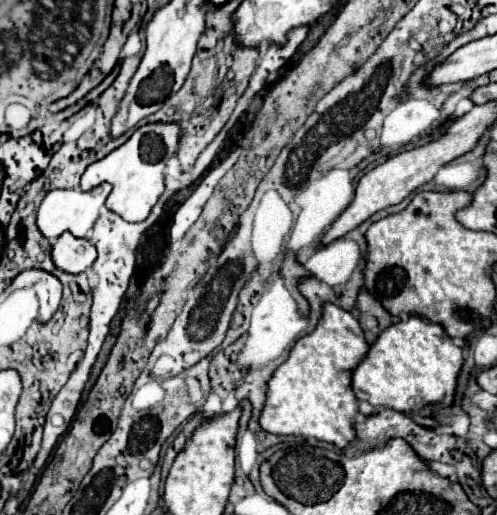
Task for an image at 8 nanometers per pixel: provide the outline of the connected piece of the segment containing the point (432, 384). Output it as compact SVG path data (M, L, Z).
M409 317L385 329L371 345L367 357L353 371L353 391L359 401L389 407L401 413L421 411L427 405L449 407L455 397L457 377L463 367L461 347L437 323Z

